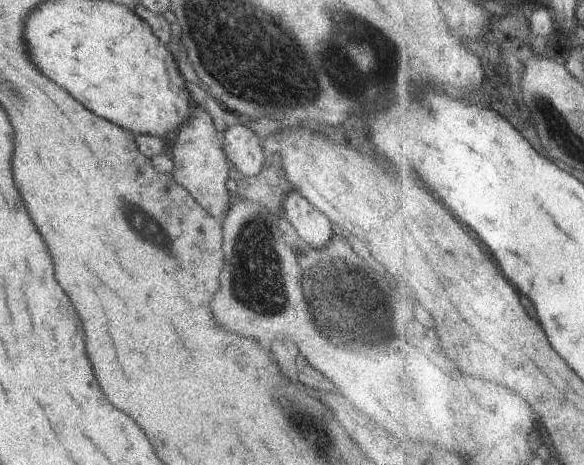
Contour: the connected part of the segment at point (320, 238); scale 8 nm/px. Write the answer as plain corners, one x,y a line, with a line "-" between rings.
293,189
283,201
283,215
294,227
300,241
313,248
327,246
334,235
333,223
300,192

